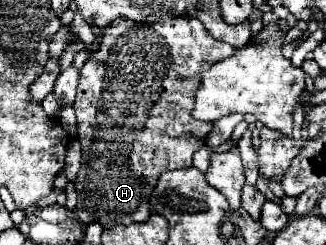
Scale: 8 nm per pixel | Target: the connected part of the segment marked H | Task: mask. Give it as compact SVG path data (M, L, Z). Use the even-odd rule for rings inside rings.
M173 17L153 25L115 21L111 29L101 31L101 49L91 53L83 65L73 103L77 113L77 137L83 149L81 169L75 179L75 213L83 225L101 223L107 229L115 223L129 225L147 221L151 215L147 197L159 175L165 169L191 167L193 153L205 145L205 135L211 129L211 123L191 117L191 93L195 93L199 73L215 65L215 61L231 57L231 53L235 53L235 49L215 41L195 17Z

